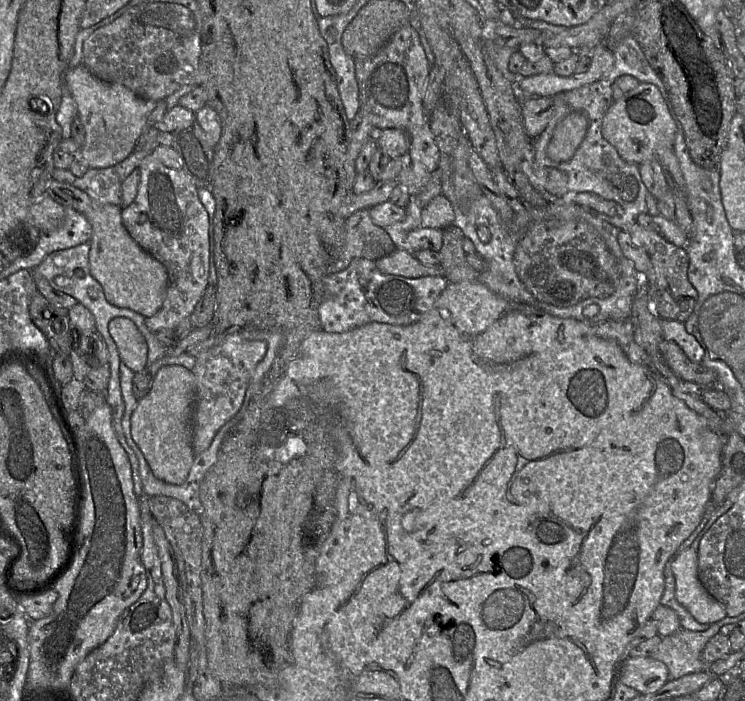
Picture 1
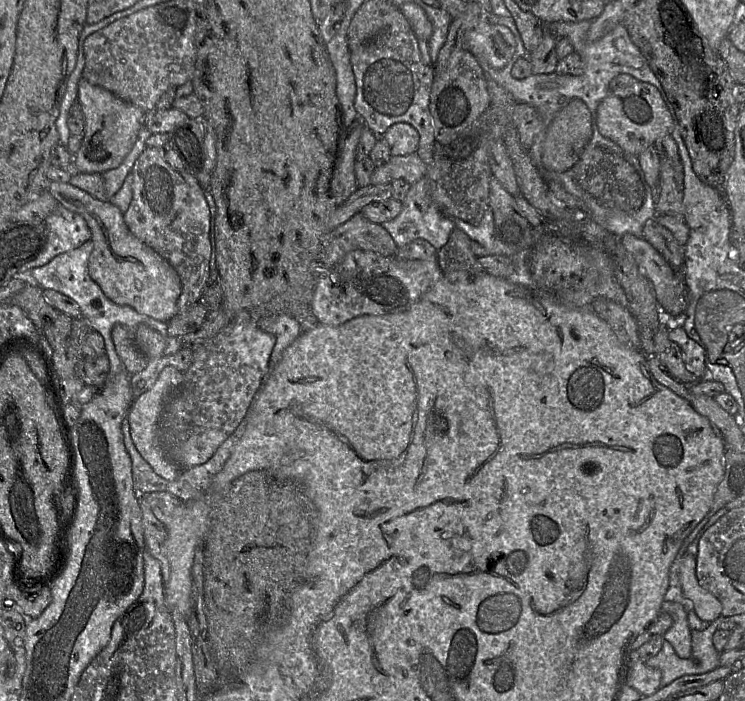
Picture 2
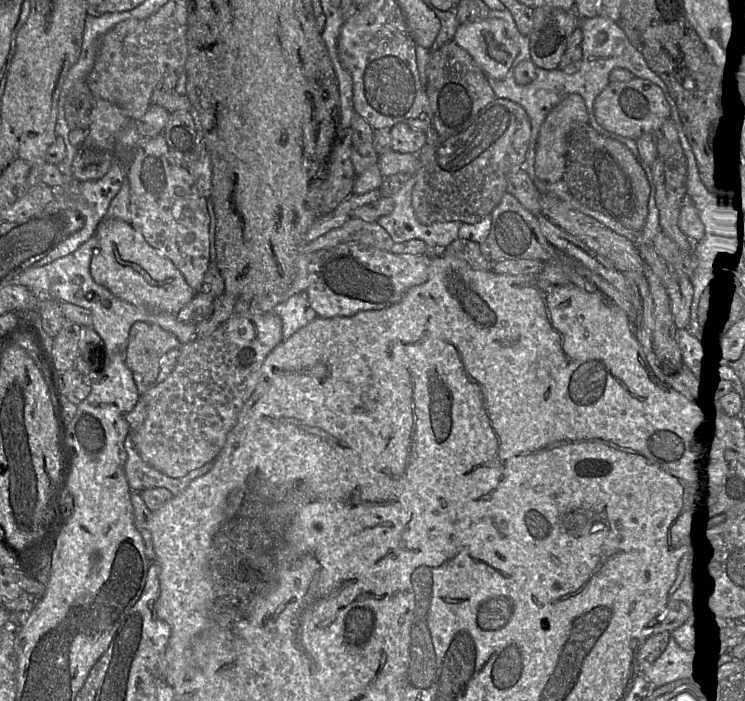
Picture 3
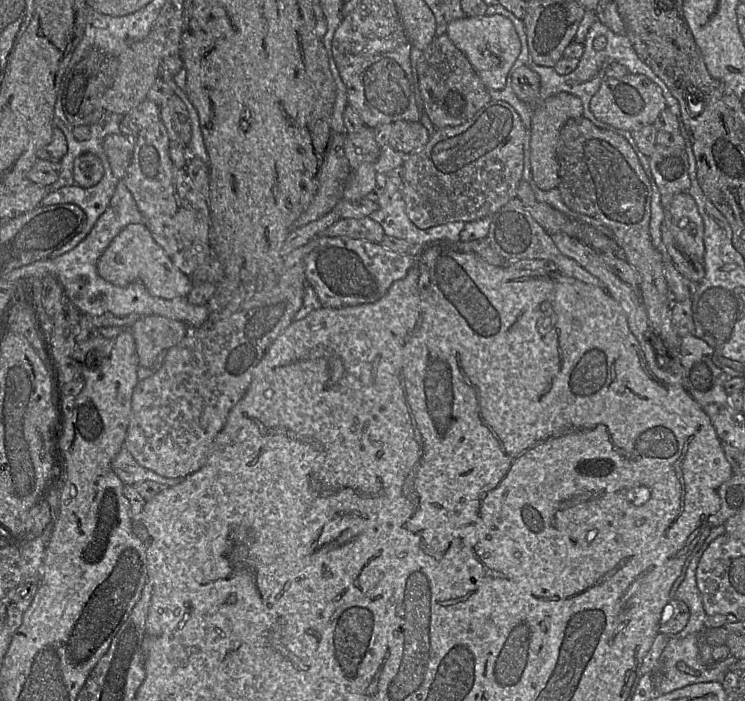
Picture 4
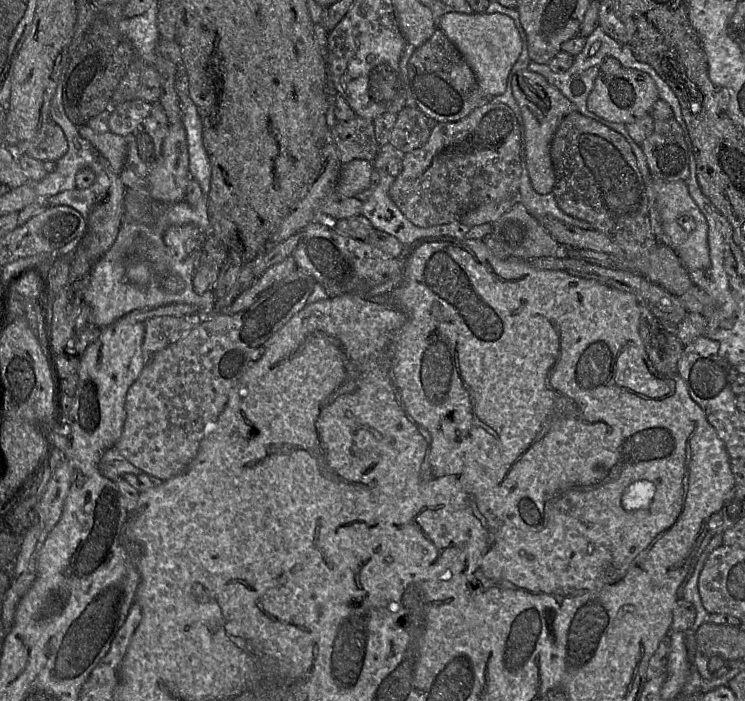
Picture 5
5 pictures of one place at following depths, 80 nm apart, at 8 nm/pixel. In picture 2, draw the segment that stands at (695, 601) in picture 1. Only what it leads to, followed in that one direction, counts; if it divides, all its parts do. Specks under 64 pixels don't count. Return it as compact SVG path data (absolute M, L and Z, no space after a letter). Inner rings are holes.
M689 553L683 556L679 579L685 598L693 602L694 611L701 620L711 623L721 616L721 602L698 582L695 556Z

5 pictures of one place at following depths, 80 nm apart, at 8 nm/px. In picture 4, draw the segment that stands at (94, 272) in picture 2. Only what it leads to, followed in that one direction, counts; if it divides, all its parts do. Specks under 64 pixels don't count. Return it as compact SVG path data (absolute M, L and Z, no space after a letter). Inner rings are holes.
M129 224L113 238L97 261L97 272L120 287L140 282L152 296L167 300L187 297L193 288L192 280L173 264L144 224Z

